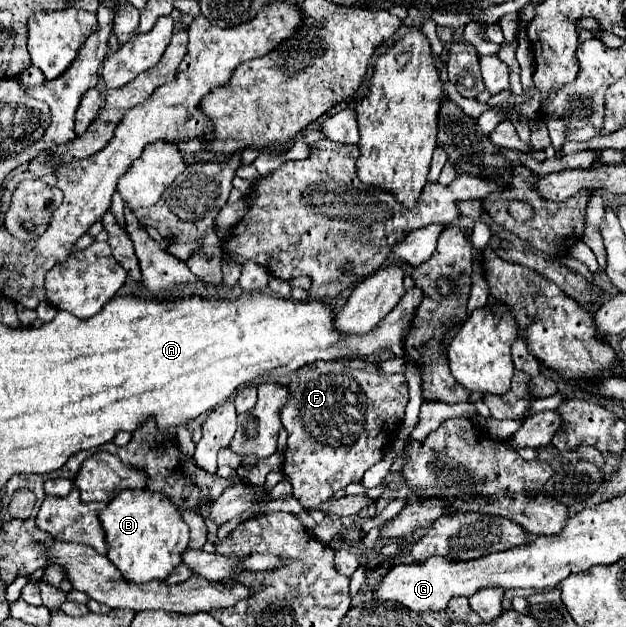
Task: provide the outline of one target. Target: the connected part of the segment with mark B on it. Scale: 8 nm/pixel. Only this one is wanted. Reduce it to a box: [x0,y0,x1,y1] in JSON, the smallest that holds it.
[100,489,188,583]

